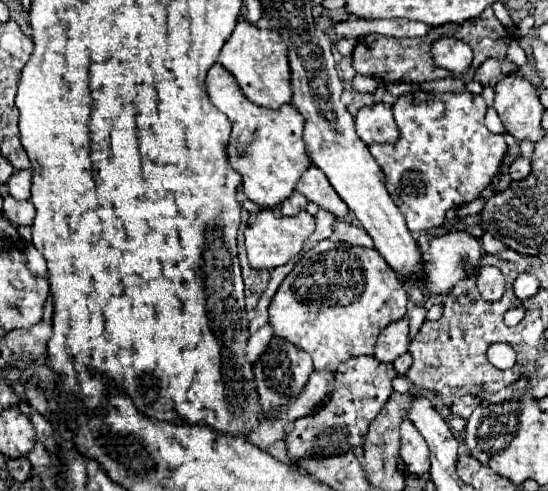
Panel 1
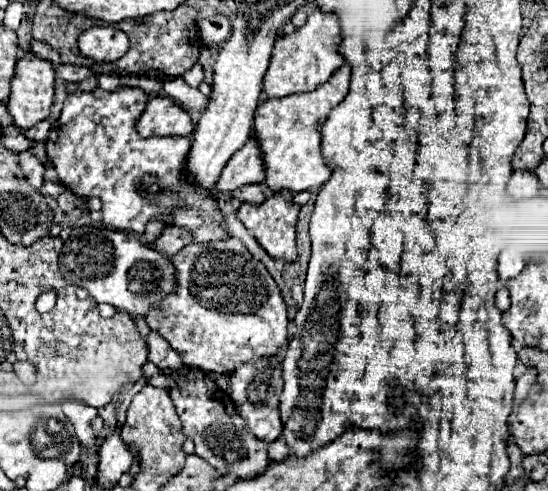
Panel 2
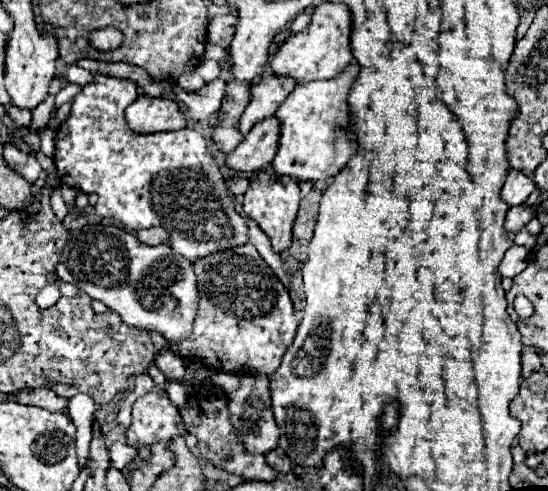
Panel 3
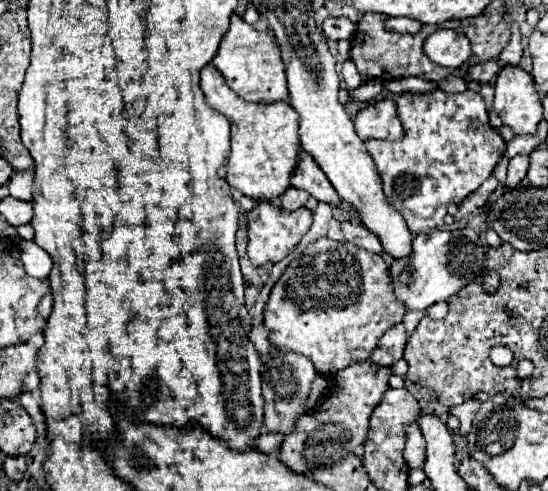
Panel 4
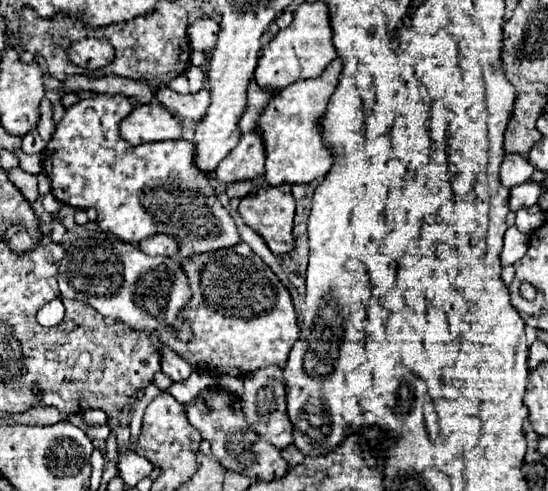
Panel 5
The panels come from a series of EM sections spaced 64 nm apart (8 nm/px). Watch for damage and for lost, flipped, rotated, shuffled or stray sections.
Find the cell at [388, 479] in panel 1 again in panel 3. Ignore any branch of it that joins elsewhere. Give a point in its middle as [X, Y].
[156, 422]

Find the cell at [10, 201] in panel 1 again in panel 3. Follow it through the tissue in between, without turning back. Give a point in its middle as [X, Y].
[519, 217]

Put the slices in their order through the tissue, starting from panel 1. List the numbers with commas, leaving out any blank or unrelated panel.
1, 4, 2, 5, 3

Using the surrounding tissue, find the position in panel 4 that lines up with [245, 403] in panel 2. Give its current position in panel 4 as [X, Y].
[302, 403]

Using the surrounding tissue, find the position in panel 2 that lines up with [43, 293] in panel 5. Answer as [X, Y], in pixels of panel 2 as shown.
[40, 277]

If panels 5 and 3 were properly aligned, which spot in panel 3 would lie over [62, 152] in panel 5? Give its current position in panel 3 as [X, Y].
[69, 138]

